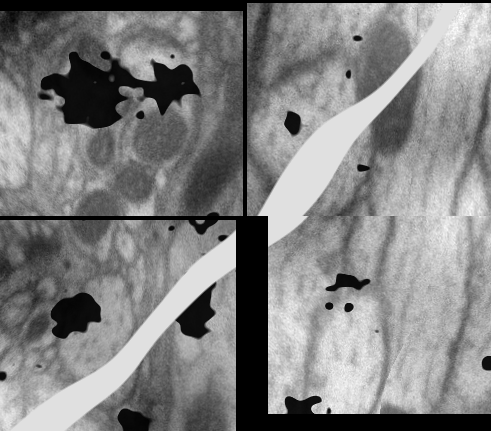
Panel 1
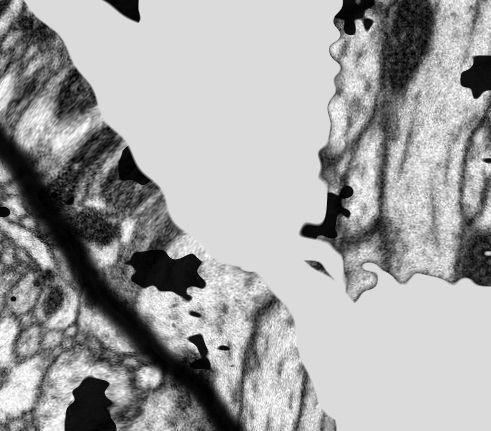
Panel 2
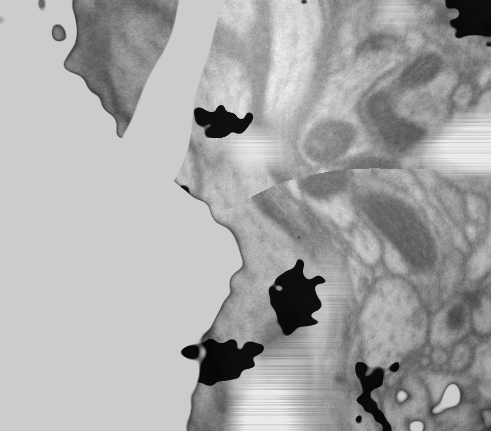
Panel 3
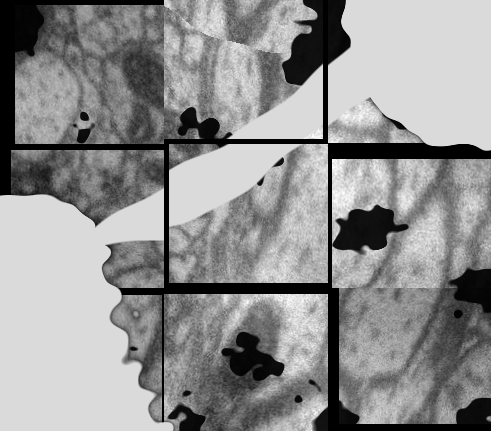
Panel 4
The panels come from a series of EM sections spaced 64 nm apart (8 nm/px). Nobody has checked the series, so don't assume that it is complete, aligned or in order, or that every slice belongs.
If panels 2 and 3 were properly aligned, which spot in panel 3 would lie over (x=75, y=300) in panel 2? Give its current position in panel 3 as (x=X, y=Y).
(x=432, y=322)

